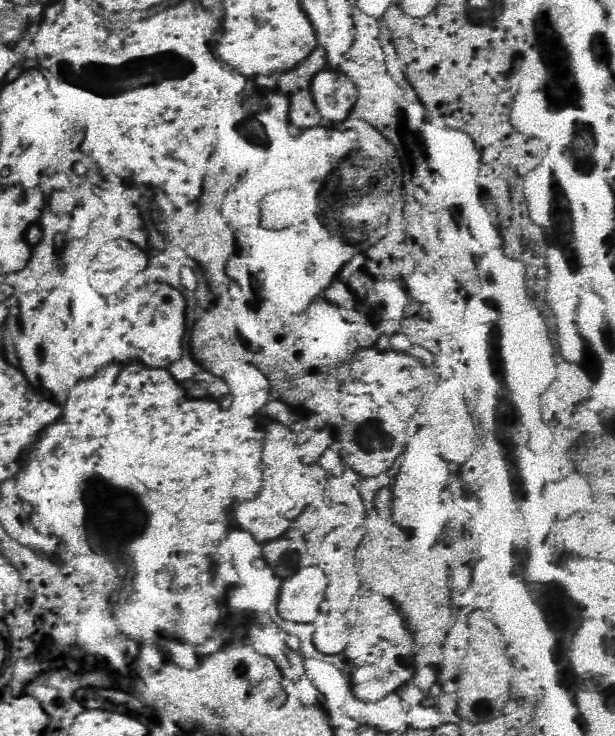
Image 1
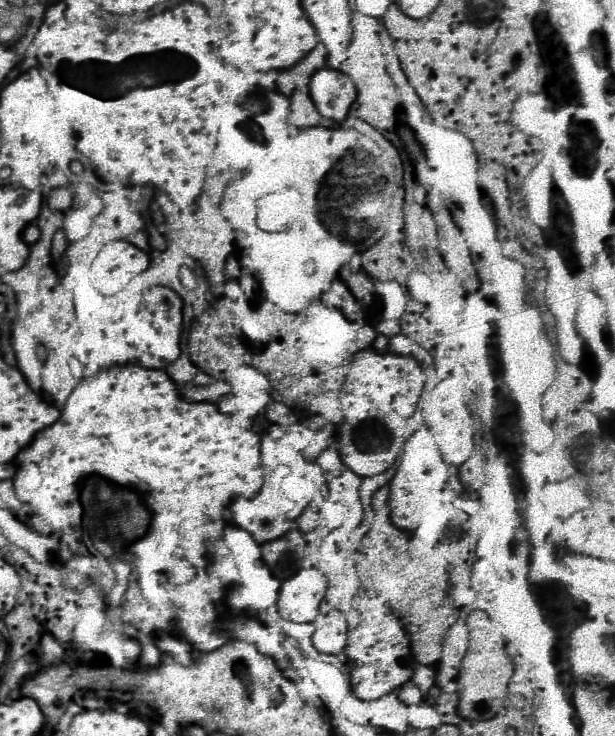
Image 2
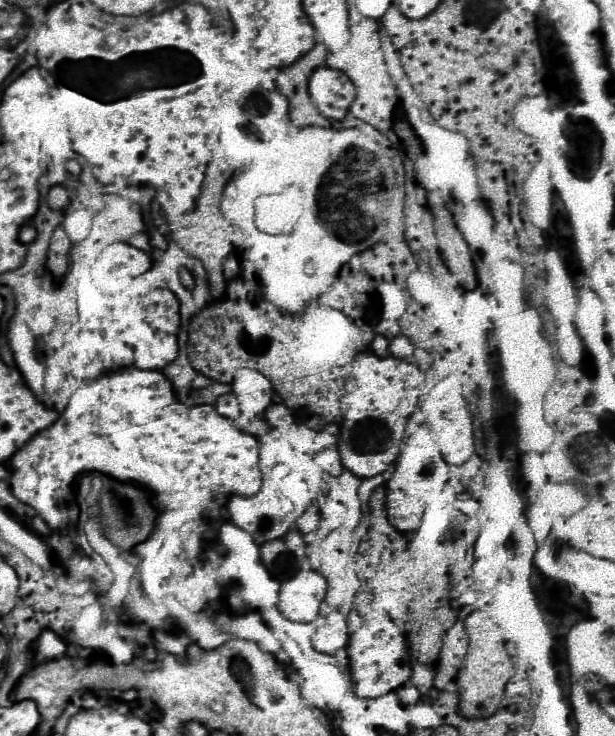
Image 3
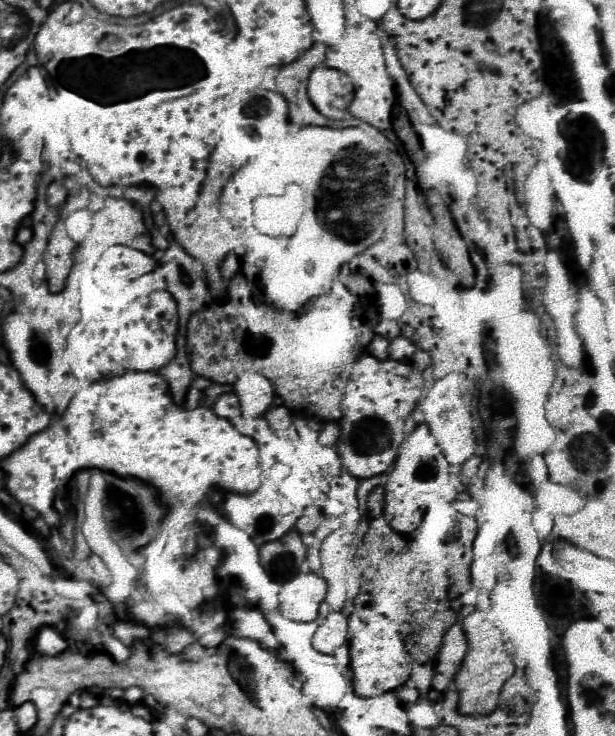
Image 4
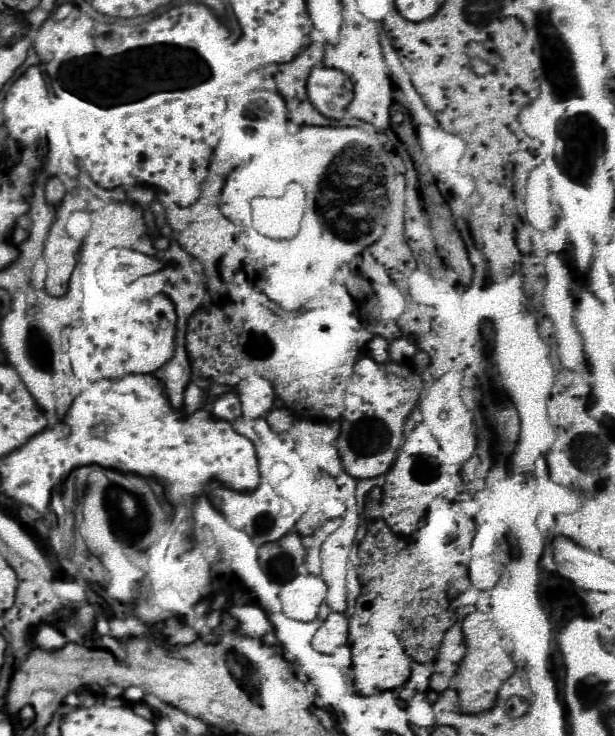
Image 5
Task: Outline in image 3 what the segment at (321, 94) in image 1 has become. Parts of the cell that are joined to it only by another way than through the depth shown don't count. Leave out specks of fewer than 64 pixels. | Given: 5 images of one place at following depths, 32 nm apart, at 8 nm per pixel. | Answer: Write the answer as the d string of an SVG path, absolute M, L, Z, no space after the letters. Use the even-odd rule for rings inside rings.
M320 66L312 72L308 82L308 94L320 114L332 120L342 120L356 96L350 78L344 72L328 66Z

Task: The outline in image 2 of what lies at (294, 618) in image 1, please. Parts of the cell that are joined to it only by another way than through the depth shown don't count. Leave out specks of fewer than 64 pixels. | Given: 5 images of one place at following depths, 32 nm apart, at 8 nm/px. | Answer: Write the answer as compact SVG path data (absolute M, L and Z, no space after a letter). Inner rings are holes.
M308 568L300 570L296 576L284 580L280 588L280 598L278 598L278 612L282 618L292 620L292 622L314 622L318 616L318 606L324 600L326 594L326 578L318 568Z

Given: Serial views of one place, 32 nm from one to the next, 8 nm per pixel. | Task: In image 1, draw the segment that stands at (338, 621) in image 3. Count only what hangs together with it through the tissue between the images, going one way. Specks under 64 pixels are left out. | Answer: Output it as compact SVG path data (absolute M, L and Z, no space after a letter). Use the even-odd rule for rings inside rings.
M340 612L320 614L312 642L323 654L340 654L346 646L346 622Z

